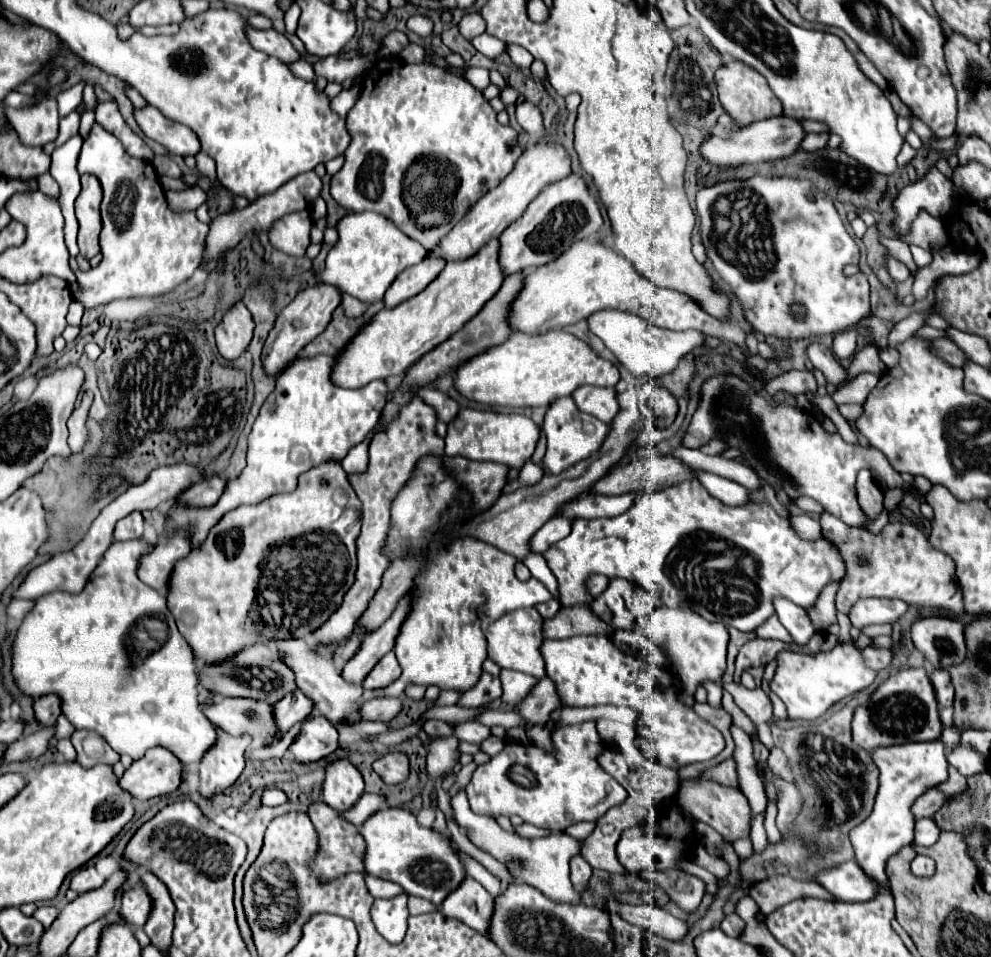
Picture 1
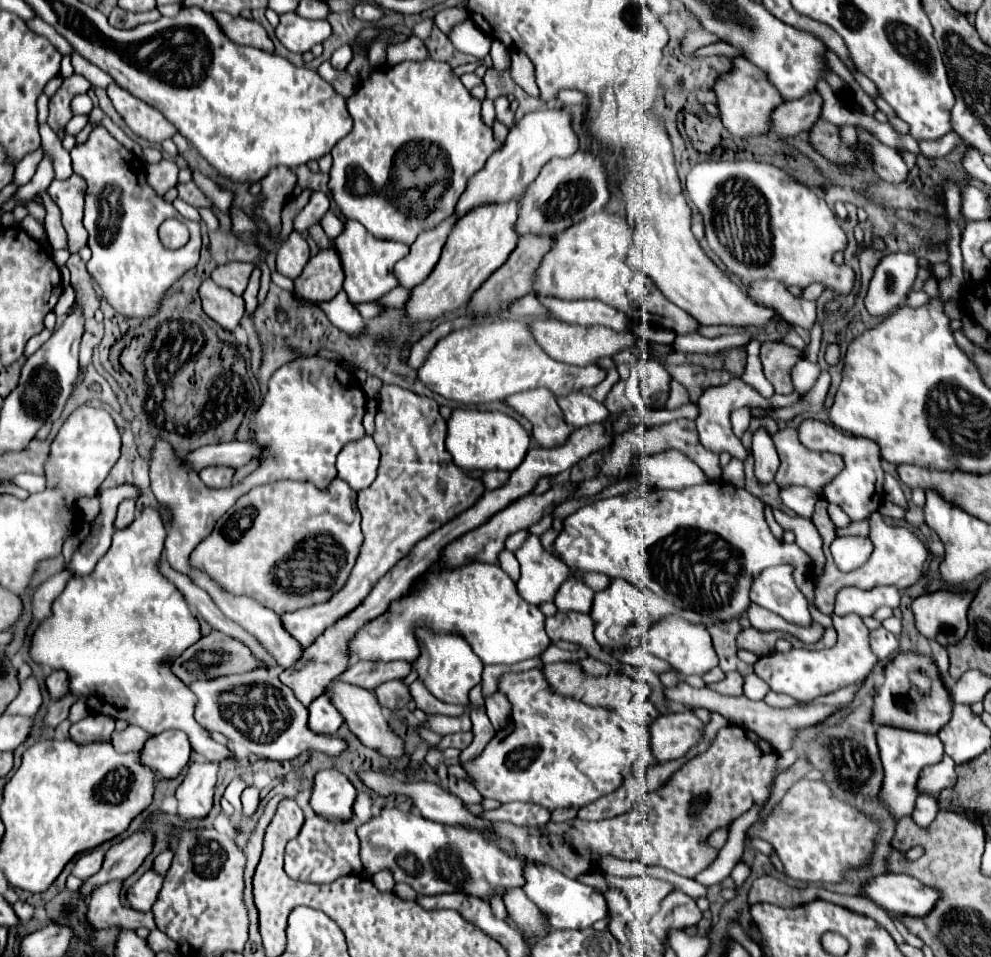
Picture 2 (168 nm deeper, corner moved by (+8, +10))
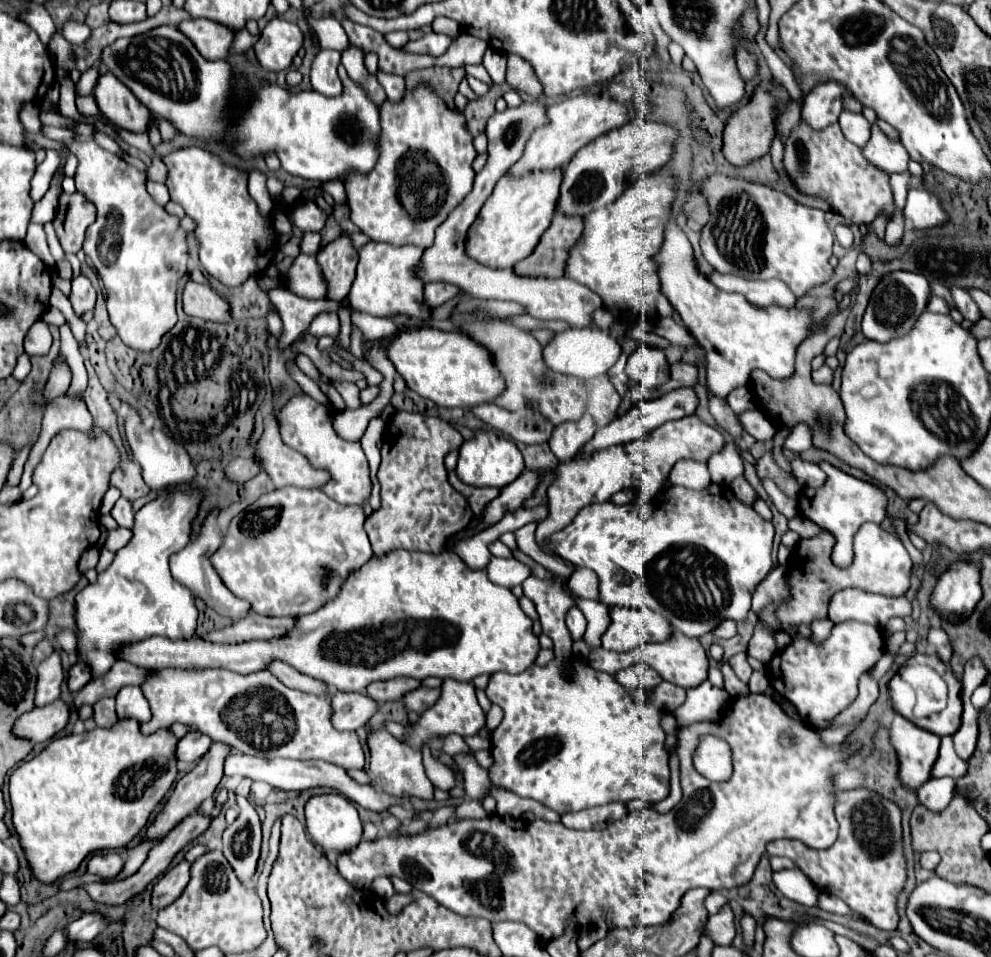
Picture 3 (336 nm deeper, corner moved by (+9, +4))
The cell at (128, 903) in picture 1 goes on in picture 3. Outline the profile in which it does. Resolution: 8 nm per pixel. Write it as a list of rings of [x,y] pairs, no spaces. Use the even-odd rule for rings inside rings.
[[[181,861],[179,865],[175,865],[167,873],[163,873],[163,877],[153,885],[151,905],[155,909],[165,909],[181,895],[181,891],[189,883],[189,867],[191,867],[191,863]]]

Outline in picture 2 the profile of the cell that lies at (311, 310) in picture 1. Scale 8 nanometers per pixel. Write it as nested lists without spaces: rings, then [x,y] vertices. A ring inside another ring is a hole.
[[[334,247],[318,251],[318,255],[308,261],[302,275],[294,283],[294,297],[302,301],[316,303],[332,299],[338,291],[342,291],[344,283],[344,269],[338,251]]]

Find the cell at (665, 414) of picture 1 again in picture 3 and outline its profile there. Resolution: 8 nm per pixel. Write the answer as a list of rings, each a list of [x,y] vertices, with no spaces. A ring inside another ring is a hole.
[[[641,343],[637,351],[627,359],[625,373],[641,383],[645,389],[655,389],[669,379],[669,365],[661,349]]]

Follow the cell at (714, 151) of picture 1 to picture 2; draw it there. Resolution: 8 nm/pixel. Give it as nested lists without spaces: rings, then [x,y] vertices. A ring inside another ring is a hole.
[[[818,91],[806,93],[800,99],[784,101],[772,113],[772,133],[778,137],[796,135],[802,131],[810,131],[810,127],[820,119],[822,113],[822,97]]]

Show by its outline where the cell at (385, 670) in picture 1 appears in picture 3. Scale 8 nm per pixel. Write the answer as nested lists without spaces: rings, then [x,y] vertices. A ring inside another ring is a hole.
[[[395,677],[389,681],[375,681],[373,685],[369,685],[365,689],[365,695],[373,697],[375,701],[397,701],[401,699],[405,693],[417,689],[421,683],[417,679],[409,679],[409,677]]]

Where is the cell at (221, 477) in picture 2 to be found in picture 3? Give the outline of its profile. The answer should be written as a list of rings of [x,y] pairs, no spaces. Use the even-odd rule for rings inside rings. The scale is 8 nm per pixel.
[[[237,457],[225,465],[225,477],[233,483],[239,483],[239,485],[249,481],[251,477],[255,477],[259,471],[261,469],[253,457]]]

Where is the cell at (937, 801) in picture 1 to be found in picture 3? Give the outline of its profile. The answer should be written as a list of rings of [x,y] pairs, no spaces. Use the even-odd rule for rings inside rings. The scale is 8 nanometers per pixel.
[[[941,737],[941,749],[939,749],[939,757],[931,769],[931,777],[959,779],[965,773],[967,773],[967,763],[957,757],[951,737]]]

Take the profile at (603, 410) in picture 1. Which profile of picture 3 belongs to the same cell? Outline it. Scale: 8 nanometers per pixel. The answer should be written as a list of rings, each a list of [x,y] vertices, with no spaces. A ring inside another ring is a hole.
[[[587,413],[581,421],[565,421],[565,425],[557,425],[553,437],[549,441],[551,451],[559,461],[569,461],[595,433],[595,421]]]

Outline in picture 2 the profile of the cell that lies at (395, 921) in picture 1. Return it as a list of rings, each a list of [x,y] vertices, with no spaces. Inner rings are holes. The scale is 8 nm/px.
[[[380,871],[372,877],[372,883],[380,889],[380,891],[392,891],[394,889],[394,877],[390,871]]]

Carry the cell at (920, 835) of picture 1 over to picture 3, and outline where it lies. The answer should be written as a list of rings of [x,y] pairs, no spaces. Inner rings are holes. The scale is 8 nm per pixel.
[[[943,777],[943,779],[929,779],[917,791],[917,797],[919,803],[929,811],[941,813],[953,799],[953,793],[955,793],[955,781],[951,777]]]

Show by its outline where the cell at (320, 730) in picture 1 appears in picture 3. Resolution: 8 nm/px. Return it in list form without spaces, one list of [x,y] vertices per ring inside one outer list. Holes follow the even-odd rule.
[[[337,691],[331,697],[333,727],[337,731],[355,731],[369,723],[375,713],[375,701],[363,693]]]

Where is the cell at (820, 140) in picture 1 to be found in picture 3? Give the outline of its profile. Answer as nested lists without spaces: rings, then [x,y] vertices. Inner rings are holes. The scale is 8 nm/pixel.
[[[799,123],[785,141],[783,165],[801,193],[829,201],[835,211],[843,213],[855,223],[871,223],[881,209],[885,209],[889,215],[893,213],[889,175],[865,161],[861,147],[845,139],[839,123],[821,131],[813,131],[805,123]]]

